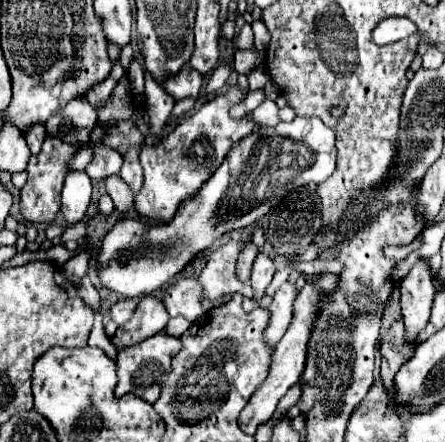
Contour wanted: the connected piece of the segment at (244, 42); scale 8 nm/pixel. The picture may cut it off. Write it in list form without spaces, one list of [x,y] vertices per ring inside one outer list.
[[[248,23],[240,29],[238,37],[234,39],[234,45],[236,45],[238,49],[252,49],[252,47],[254,47],[254,35],[252,35],[252,27],[250,27]]]

